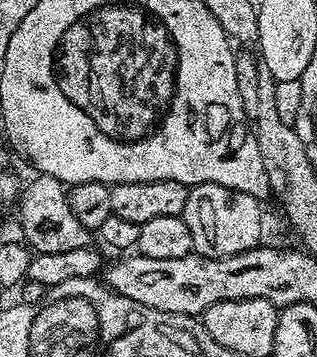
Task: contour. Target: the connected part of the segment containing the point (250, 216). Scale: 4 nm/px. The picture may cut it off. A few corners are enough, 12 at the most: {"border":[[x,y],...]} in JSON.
{"border":[[219,184],[190,188],[181,217],[194,252],[259,247],[256,198]]}

